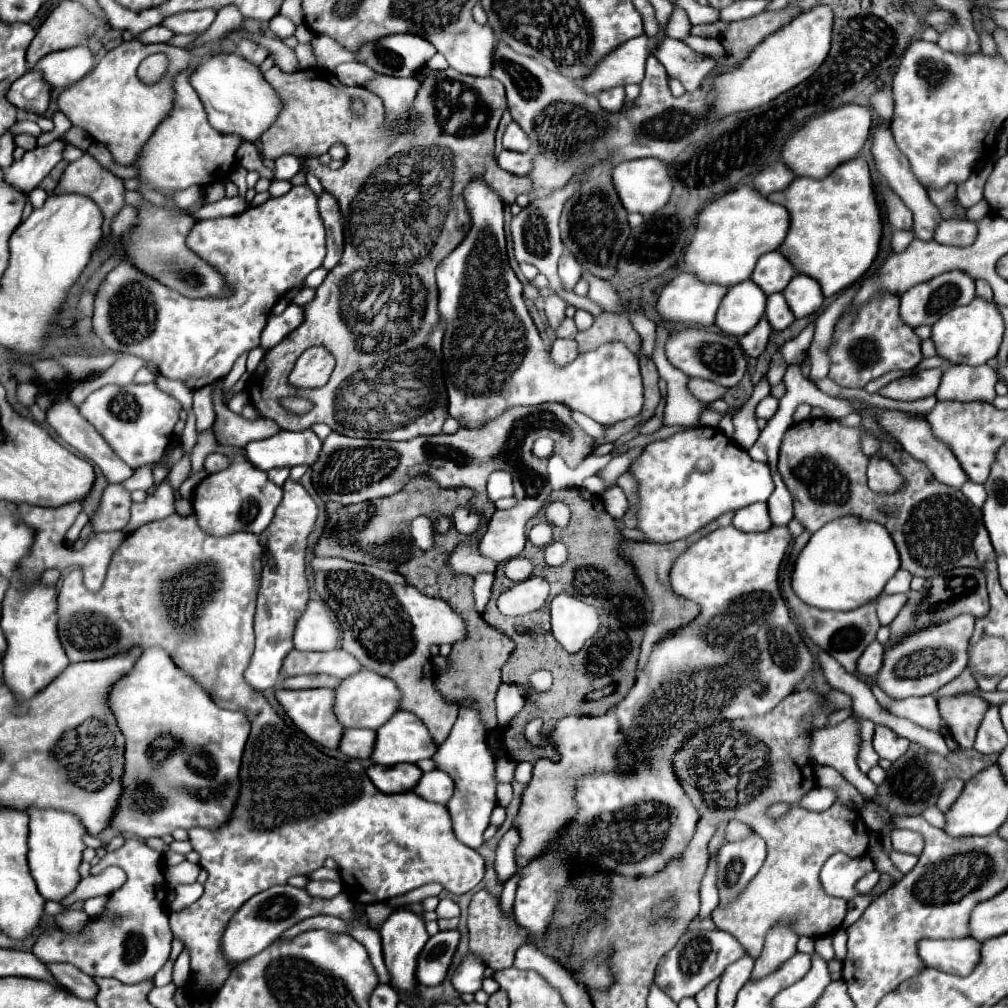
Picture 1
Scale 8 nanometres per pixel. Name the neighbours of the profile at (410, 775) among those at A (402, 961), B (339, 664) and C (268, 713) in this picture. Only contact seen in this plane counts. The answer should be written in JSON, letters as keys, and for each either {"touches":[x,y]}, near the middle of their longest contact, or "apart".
{"A":"apart","B":"apart","C":{"touches":[380,790]}}

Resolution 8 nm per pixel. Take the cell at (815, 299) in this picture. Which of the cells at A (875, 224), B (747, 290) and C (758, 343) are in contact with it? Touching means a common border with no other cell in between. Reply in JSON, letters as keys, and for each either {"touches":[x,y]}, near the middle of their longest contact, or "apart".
{"A":{"touches":[815,280]},"B":"apart","C":"apart"}

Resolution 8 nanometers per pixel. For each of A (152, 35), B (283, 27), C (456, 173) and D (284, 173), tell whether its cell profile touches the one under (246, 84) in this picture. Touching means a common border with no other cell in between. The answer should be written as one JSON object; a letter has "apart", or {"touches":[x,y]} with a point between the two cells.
{"A":"apart","B":"apart","C":{"touches":[280,97]},"D":"apart"}

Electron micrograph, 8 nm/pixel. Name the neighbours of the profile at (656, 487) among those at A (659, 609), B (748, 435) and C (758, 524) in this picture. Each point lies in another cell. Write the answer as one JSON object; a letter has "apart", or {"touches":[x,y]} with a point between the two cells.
{"A":{"touches":[671,541]},"B":{"touches":[739,446]},"C":{"touches":[750,504]}}

